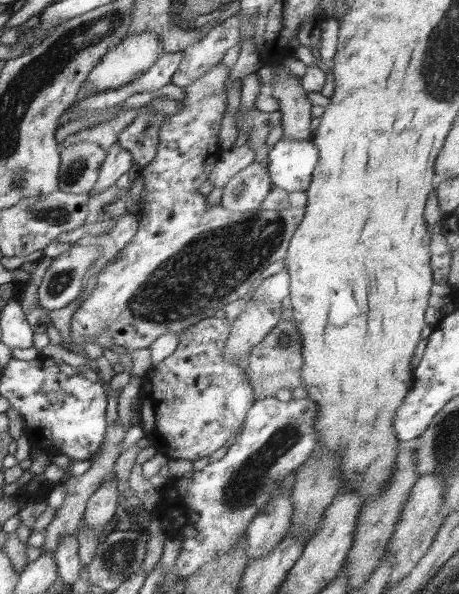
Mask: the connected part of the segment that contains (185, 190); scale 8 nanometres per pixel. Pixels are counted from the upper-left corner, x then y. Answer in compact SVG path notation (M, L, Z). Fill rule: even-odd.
M224 63L216 64L213 68L207 70L203 76L194 80L188 87L182 88L185 91L185 98L179 101L181 110L175 114L164 115L158 132L159 144L157 147L157 156L151 160L151 163L147 164L147 168L139 170L139 174L143 175L145 179L144 189L147 195L145 196L144 204L142 204L137 213L139 218L137 233L134 238L131 239L131 242L118 252L117 256L115 256L115 260L107 263L98 274L95 290L87 296L83 304L81 304L81 306L79 305L78 309L73 313L71 319L72 334L97 338L102 332L108 332L109 336L114 340L114 344L118 344L119 346L133 348L133 350L135 350L135 348L149 348L151 343L157 340L158 336L169 332L185 330L202 320L214 317L217 310L225 308L229 303L250 295L255 285L264 280L263 272L265 272L266 267L269 266L269 264L273 264L273 262L277 262L277 260L282 260L283 256L285 256L289 241L305 215L307 201L305 191L289 193L278 187L272 188L267 198L265 198L265 201L263 201L258 208L255 210L248 210L247 212L235 212L234 210L223 208L220 204L211 205L211 207L207 206L207 197L199 193L201 184L208 180L212 169L215 168L215 164L217 164L219 154L223 152L223 149L218 144L218 132L221 130L221 122L224 117L224 112L226 111L226 106L228 105L225 83L230 76L230 70L231 67L228 67Z

